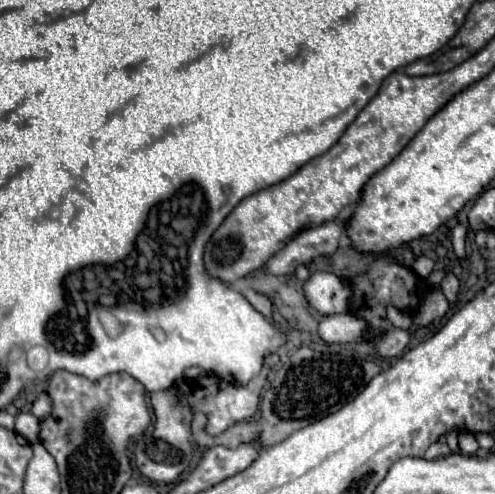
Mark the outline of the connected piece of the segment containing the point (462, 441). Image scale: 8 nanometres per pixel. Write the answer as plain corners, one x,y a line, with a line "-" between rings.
461,433
461,437
459,437
459,449
465,455
473,455
473,453
477,453
479,445
477,445
477,441
475,441
475,437
471,433

